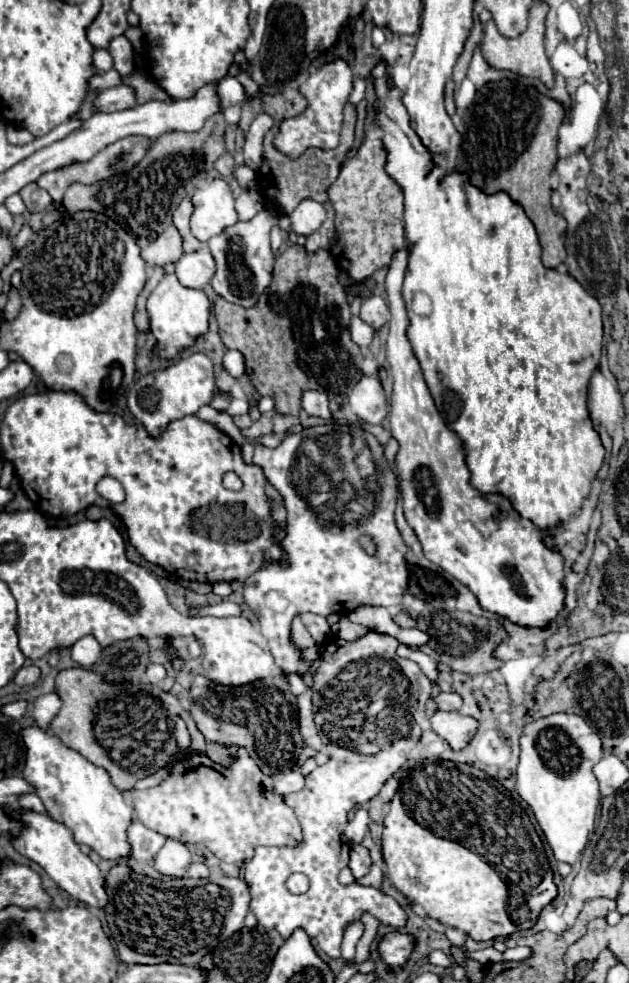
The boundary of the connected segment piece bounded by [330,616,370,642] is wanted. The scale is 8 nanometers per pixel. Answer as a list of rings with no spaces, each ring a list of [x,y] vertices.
[[[342,616],[336,624],[330,626],[330,632],[332,632],[332,636],[338,636],[338,638],[342,638],[346,642],[354,642],[354,640],[362,638],[364,634],[368,634],[370,628],[362,626],[362,624],[354,624],[346,616]]]

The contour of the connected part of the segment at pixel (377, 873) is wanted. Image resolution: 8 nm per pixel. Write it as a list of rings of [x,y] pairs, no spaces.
[[[372,864],[370,866],[370,872],[366,876],[362,876],[358,882],[364,884],[364,886],[380,886],[382,884],[382,878],[384,878],[384,872],[378,864]]]

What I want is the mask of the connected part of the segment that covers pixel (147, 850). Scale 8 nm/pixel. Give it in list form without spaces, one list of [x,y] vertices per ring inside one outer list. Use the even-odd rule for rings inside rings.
[[[134,820],[128,826],[128,844],[132,850],[130,856],[134,860],[140,860],[140,862],[152,860],[164,842],[166,842],[166,838],[162,834],[148,830],[140,820]]]

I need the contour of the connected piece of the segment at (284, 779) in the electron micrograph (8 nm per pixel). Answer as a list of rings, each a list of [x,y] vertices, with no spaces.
[[[290,770],[290,772],[286,772],[274,780],[274,792],[280,796],[292,794],[292,792],[302,788],[302,782],[304,782],[304,778],[302,778],[300,770]]]

